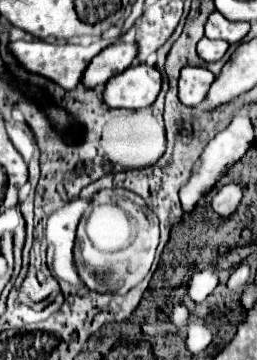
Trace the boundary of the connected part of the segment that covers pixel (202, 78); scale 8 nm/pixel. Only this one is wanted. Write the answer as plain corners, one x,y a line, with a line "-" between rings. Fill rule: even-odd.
186,66
182,68
180,82
178,82
178,98
186,106
198,106
206,100
208,88
214,82
214,74
208,68
200,66

